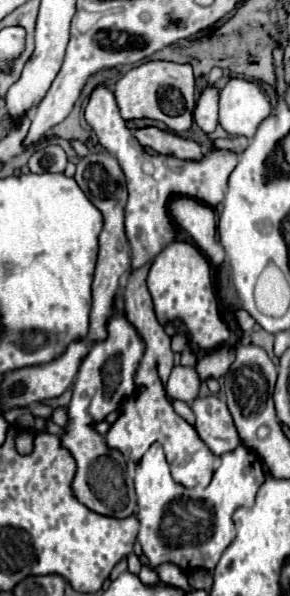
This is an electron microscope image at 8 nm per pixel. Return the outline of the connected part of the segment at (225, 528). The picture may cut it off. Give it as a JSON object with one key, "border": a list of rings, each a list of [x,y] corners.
{"border":[[[151,444],[149,450],[145,452],[145,456],[141,456],[141,460],[135,464],[135,492],[137,492],[137,506],[139,506],[139,510],[137,510],[137,520],[139,520],[137,540],[143,548],[143,554],[147,556],[149,564],[153,568],[157,568],[161,564],[175,564],[187,572],[193,572],[193,570],[211,572],[217,566],[223,550],[233,542],[233,538],[237,534],[235,524],[231,520],[233,512],[241,506],[251,506],[255,500],[257,488],[263,482],[265,482],[265,468],[263,468],[261,460],[257,458],[257,454],[253,450],[239,444],[235,450],[219,456],[219,466],[215,468],[213,478],[207,488],[201,488],[201,490],[185,488],[171,478],[169,464],[165,460],[161,444]]]}

